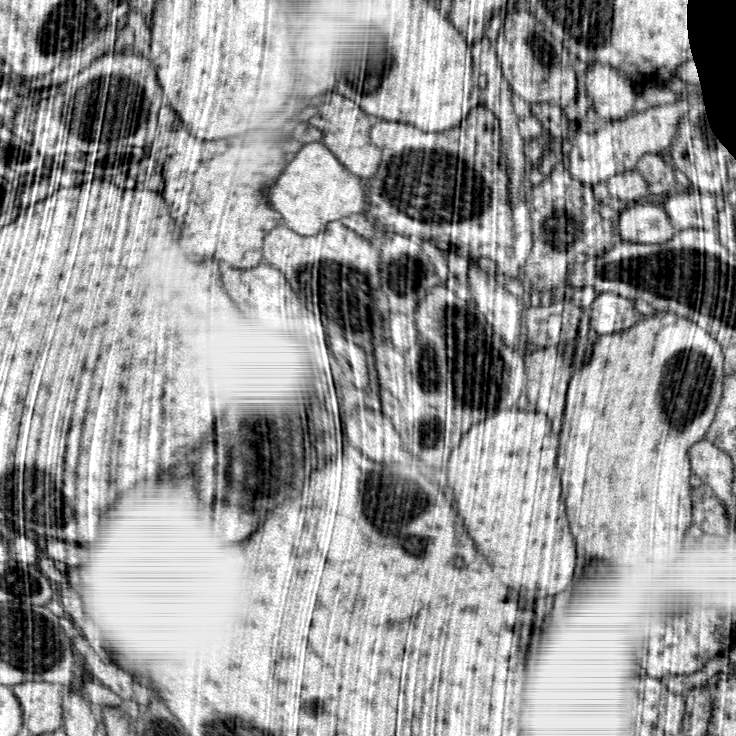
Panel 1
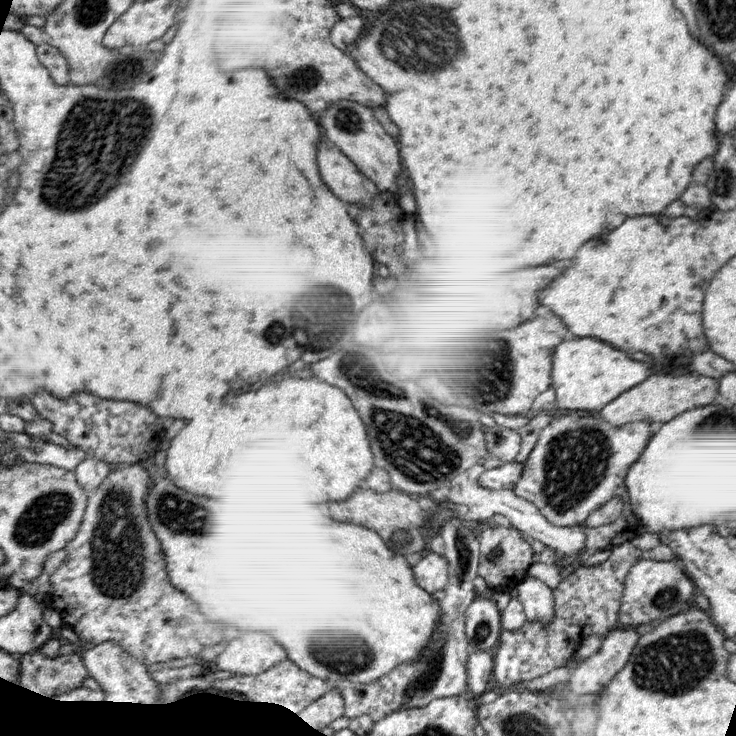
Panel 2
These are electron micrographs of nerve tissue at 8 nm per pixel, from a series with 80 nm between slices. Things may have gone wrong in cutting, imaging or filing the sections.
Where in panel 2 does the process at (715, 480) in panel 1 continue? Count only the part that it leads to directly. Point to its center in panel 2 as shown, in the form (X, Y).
(248, 656)

